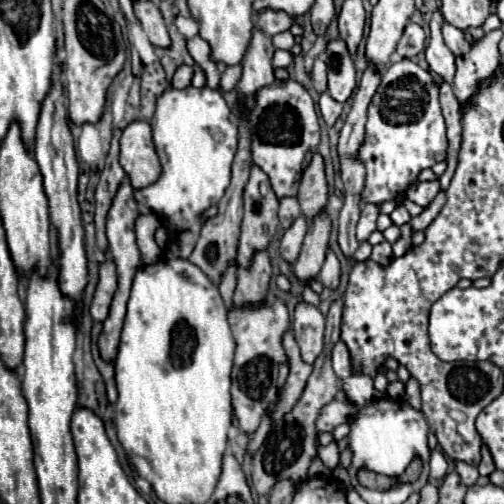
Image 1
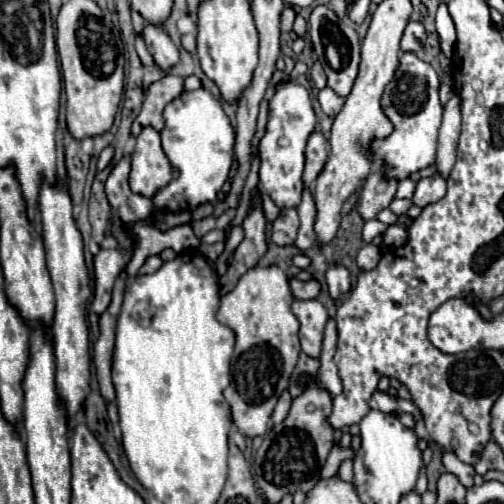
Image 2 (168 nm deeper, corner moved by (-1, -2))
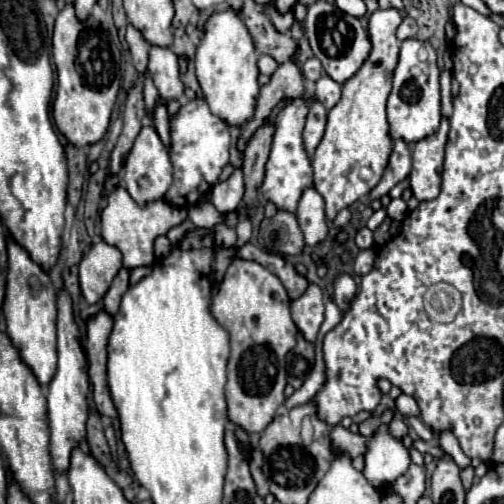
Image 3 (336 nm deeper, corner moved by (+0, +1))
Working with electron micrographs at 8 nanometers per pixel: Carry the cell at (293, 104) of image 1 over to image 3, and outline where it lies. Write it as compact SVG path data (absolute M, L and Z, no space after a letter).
M292 98L274 118L274 138L272 138L272 152L266 164L266 178L262 184L262 196L274 202L280 210L296 212L298 200L306 188L312 186L312 170L310 158L304 150L302 130L308 116L308 104L302 98Z

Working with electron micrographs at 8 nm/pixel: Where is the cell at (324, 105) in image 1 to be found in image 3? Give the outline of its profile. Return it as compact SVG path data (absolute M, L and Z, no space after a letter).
M322 76L318 82L316 82L316 98L324 104L326 110L332 110L338 100L340 100L340 90L342 86L336 84L332 78L328 76Z

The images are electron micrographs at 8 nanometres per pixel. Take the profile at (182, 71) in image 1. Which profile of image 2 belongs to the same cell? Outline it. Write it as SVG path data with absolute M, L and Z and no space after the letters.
M165 75L159 81L155 81L147 91L141 113L135 117L135 121L131 125L131 135L137 137L143 127L153 127L155 131L161 131L165 125L165 121L161 117L163 109L167 103L171 103L175 97L179 97L181 91L183 91L183 77Z

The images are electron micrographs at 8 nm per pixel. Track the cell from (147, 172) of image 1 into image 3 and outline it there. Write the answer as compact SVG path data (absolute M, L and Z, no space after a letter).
M144 126L126 158L126 164L124 164L124 184L126 184L126 190L130 192L130 196L140 204L144 206L146 202L152 202L152 200L160 200L166 190L170 188L170 182L172 182L172 164L170 164L170 156L158 136L158 132L154 130L154 126Z

